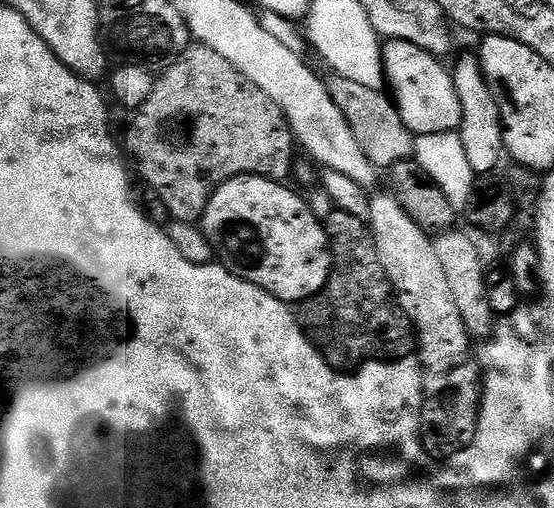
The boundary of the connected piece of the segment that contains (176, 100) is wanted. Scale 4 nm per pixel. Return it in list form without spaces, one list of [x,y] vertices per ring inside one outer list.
[[[197,43],[183,51],[179,61],[161,70],[152,95],[133,114],[128,126],[129,141],[139,175],[154,188],[175,221],[201,222],[212,195],[225,181],[234,177],[267,177],[270,181],[285,182],[296,164],[294,132],[280,107],[256,83],[232,67],[224,55],[216,55],[212,47]]]

